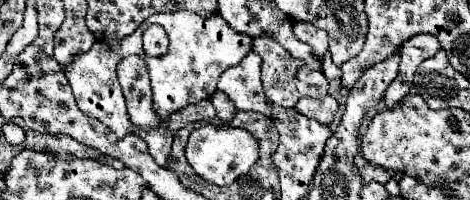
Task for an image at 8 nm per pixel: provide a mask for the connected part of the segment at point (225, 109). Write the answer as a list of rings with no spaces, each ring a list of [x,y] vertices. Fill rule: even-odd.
[[[216,91],[214,95],[212,95],[212,105],[216,107],[216,113],[218,113],[218,117],[222,119],[222,121],[230,121],[234,115],[236,115],[236,107],[232,105],[232,101],[222,93],[222,91]]]

